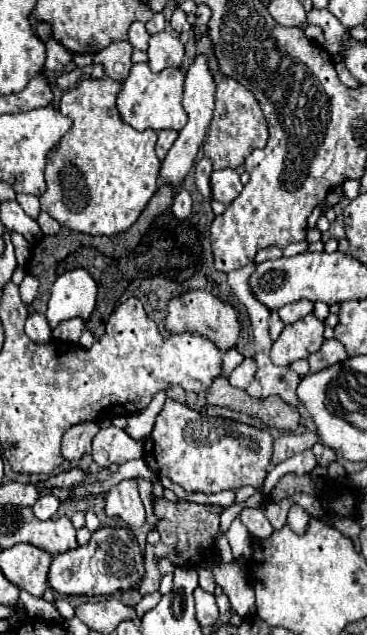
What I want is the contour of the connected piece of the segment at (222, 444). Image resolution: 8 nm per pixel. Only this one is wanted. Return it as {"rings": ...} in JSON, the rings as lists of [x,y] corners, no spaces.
{"rings":[[[166,400],[146,446],[148,450],[144,454],[150,468],[180,484],[186,492],[204,494],[238,490],[246,484],[254,488],[262,486],[272,458],[272,436],[268,430],[258,430],[226,418],[202,416],[174,400]]]}

